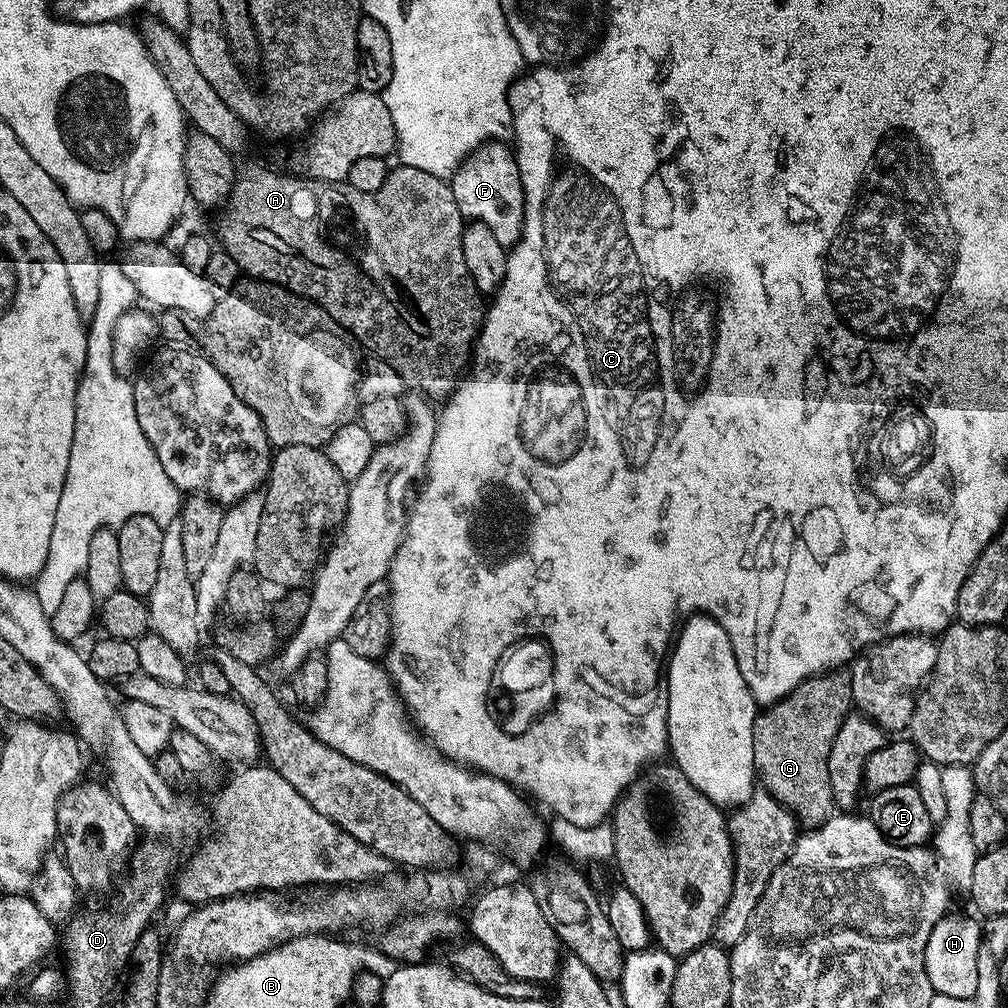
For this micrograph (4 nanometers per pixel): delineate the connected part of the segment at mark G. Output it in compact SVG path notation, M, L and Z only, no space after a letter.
M844 670L821 672L818 676L803 680L796 689L783 696L777 704L767 705L757 715L752 727L754 766L763 791L771 794L782 806L790 809L805 829L811 830L819 824L826 823L834 814L830 770L828 769L830 746L842 726L844 717L849 715L853 708L851 675Z

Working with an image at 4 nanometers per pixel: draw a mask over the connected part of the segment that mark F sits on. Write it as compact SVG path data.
M485 142L460 165L460 169L452 173L450 183L454 190L454 202L458 202L458 210L462 210L465 221L477 220L482 226L488 226L494 238L502 242L502 246L511 249L524 234L524 187L522 174L516 161L516 153L507 143Z

